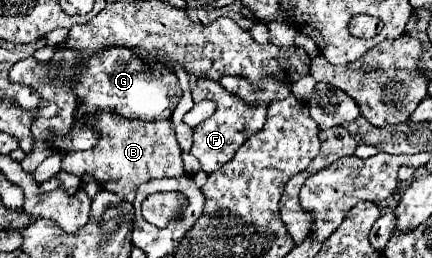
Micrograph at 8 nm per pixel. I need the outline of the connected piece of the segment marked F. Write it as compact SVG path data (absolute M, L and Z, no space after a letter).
M208 78L196 80L196 84L192 88L192 100L194 100L194 104L198 104L200 100L216 102L216 112L194 128L194 144L190 150L200 160L202 170L208 174L214 170L220 170L234 156L234 152L242 146L242 142L246 142L246 138L250 138L252 134L262 130L262 126L266 122L268 104L250 106L250 104L242 102L242 98L234 98L226 88L222 88L218 82L210 82Z

